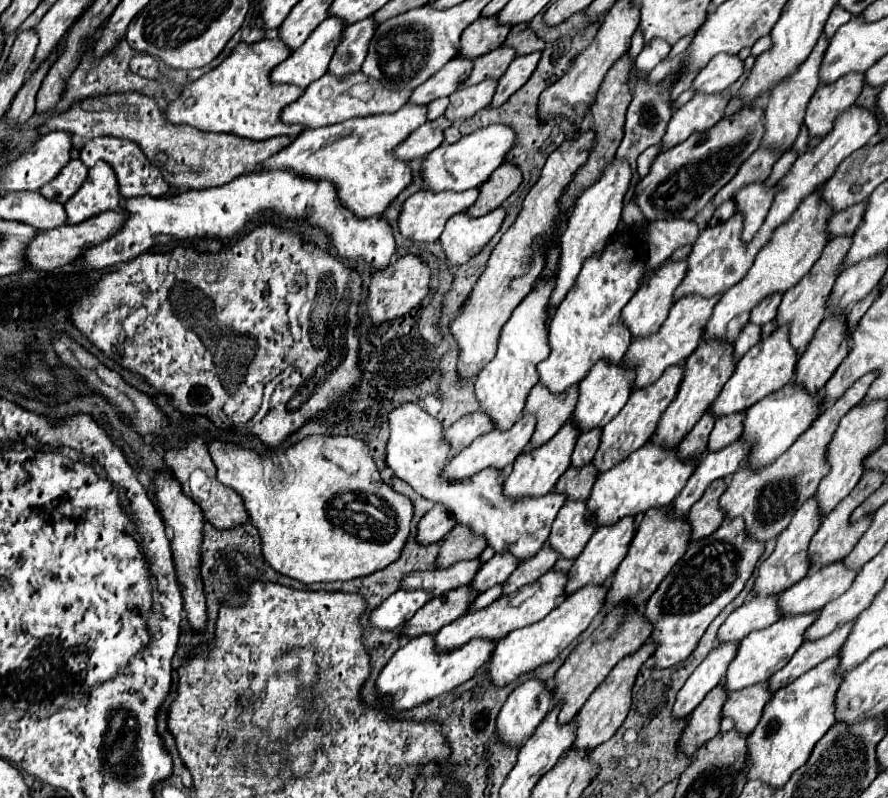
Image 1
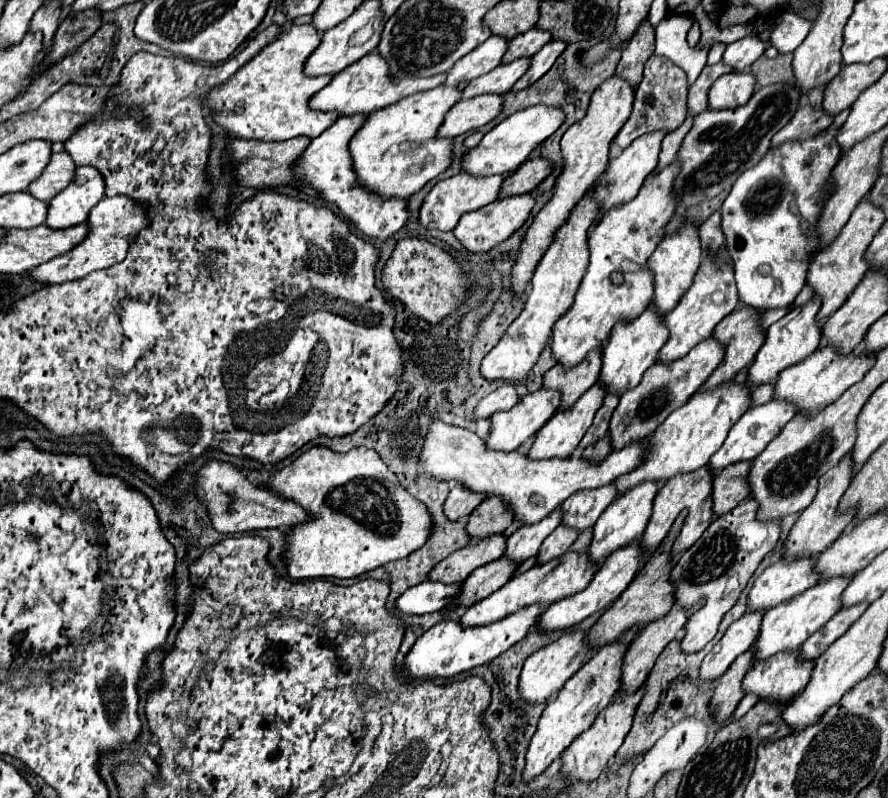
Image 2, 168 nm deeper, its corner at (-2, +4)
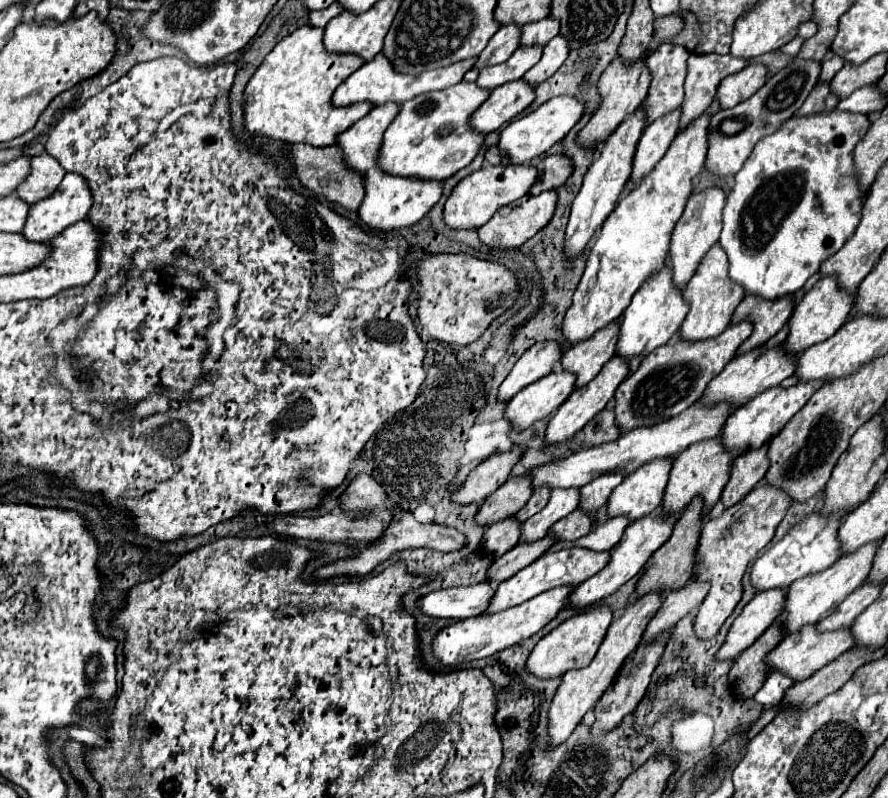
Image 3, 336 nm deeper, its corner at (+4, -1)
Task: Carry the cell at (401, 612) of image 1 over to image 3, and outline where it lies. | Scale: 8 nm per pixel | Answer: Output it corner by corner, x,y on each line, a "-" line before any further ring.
480,582
474,586
460,586
460,588
444,588
420,596
416,606
422,614
432,618
452,618
464,620
470,616
480,616
488,600
494,596
494,588
488,582

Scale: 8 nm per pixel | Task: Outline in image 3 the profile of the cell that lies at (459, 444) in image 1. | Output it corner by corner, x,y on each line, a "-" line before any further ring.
542,342
542,344
536,344
534,348
526,350
522,354
522,358
510,370
506,380
500,384
498,400
508,402
522,388
526,388
528,384
546,376
558,360
560,360
560,348
556,342

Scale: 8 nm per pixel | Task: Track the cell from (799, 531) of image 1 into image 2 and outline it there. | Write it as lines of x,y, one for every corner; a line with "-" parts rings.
848,455
844,457
844,461
840,461
840,465
836,465
832,471
824,473
824,477
820,477
820,487
818,487
818,495
816,499
802,511
800,519
794,523
788,539
786,539
786,551
784,555
792,557
800,557
800,555
820,555
824,549
828,549
836,537
840,537
846,527
852,523
852,513
844,513
844,517
836,517
836,505
840,503
842,493
848,489
850,481
852,481
854,473
852,473
852,461
848,461

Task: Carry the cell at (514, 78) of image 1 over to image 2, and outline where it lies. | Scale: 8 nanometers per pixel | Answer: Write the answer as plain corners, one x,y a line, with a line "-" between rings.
550,41
546,43
536,55
532,55
532,63
528,67
528,71
516,81
516,85
512,87
512,91
520,91
526,89
528,85
536,83
540,77
544,77
544,73
548,73
548,69
554,65
554,61
560,57
560,53
566,49
568,45
564,41

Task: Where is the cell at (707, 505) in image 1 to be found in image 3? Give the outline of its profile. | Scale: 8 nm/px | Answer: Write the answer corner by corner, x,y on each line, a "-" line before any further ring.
766,446
762,450
750,450
750,454
740,454
730,466
730,480
722,490
724,508
734,506
742,500
766,474
768,458

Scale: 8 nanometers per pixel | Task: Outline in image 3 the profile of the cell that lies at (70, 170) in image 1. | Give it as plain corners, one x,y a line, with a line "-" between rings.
40,154
32,158
32,172
30,178
26,178
26,182
22,182
22,186
18,186
18,196
26,202
26,204
36,204
44,198
48,198
50,194
54,194
54,190
60,186
62,178
64,178
66,170
58,164
58,160
50,154

